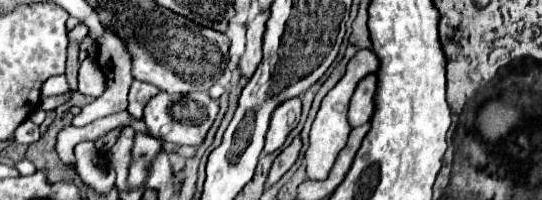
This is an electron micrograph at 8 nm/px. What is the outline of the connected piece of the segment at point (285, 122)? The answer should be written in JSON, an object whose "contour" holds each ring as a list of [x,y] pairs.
{"contour":[[[291,97],[291,101],[283,101],[283,105],[277,105],[275,113],[271,115],[269,131],[265,135],[267,153],[277,151],[285,143],[287,135],[299,123],[299,117],[301,117],[301,99],[299,97]]]}

